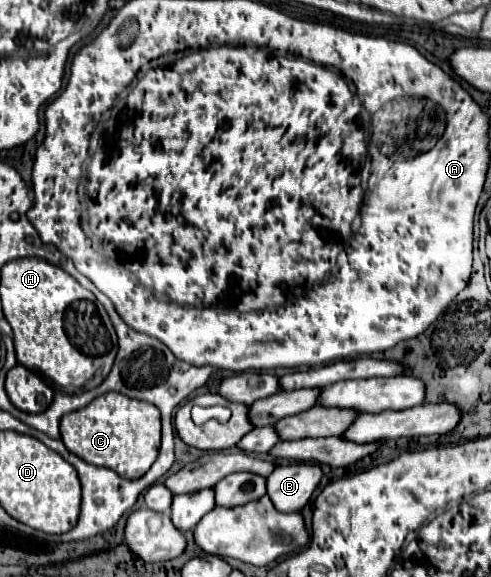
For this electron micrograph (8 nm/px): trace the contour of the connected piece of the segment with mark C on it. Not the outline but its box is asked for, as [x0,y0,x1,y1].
[61,393,161,479]

